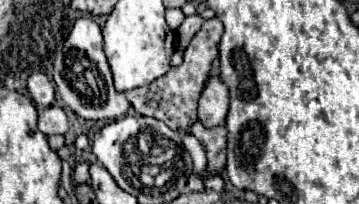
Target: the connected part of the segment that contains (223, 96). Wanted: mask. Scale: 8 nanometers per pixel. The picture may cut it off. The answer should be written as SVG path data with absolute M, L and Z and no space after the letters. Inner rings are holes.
M210 78L198 100L198 120L206 128L216 128L216 126L224 126L226 116L228 116L228 88L220 78Z

